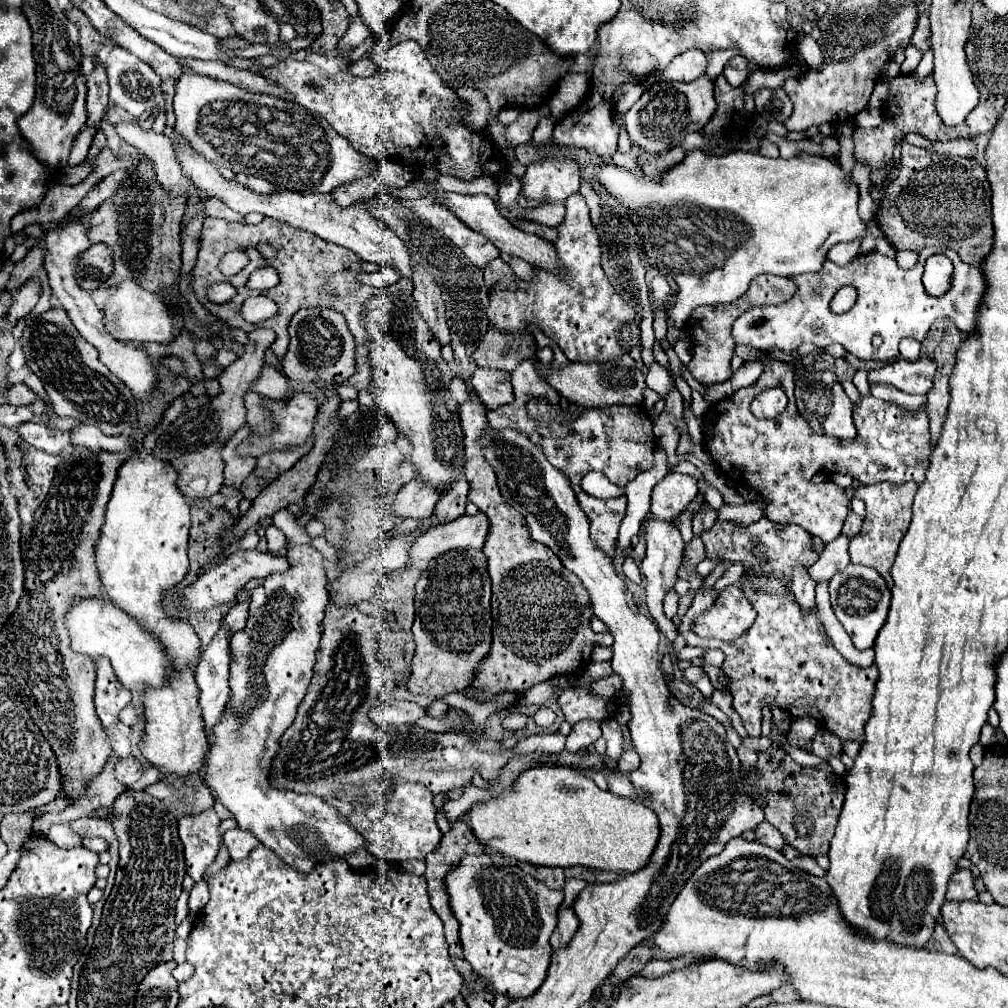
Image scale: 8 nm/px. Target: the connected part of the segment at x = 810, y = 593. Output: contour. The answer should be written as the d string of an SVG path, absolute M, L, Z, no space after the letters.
M796 566L794 574L792 574L792 592L796 594L796 600L802 608L804 614L810 612L810 608L814 606L814 580L808 574L808 568L804 566Z

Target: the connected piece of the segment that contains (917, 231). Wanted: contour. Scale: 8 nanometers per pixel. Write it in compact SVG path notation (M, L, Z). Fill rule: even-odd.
M902 140L902 156L894 182L876 214L882 232L896 250L920 252L926 246L954 248L962 262L982 264L992 248L990 182L974 158L944 156Z

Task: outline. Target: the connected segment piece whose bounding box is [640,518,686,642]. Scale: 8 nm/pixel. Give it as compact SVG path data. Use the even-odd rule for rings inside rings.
M648 518L648 524L646 524L646 556L640 564L640 570L642 574L646 576L646 606L650 610L650 616L652 620L658 624L658 628L664 632L664 636L674 642L678 632L676 632L676 626L670 618L666 618L664 610L662 610L662 602L664 602L664 596L668 594L668 590L674 588L678 576L678 566L682 562L682 552L684 552L684 540L680 536L680 530L676 526L670 526L668 522L662 522L662 520L652 520Z

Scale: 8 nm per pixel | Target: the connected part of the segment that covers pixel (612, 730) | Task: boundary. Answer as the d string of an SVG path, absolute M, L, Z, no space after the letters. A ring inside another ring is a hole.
M614 718L602 722L602 736L604 736L606 744L608 744L606 756L612 758L612 760L618 760L620 754L622 754L624 738L622 738L622 730L620 730L620 726L618 726L618 722Z

